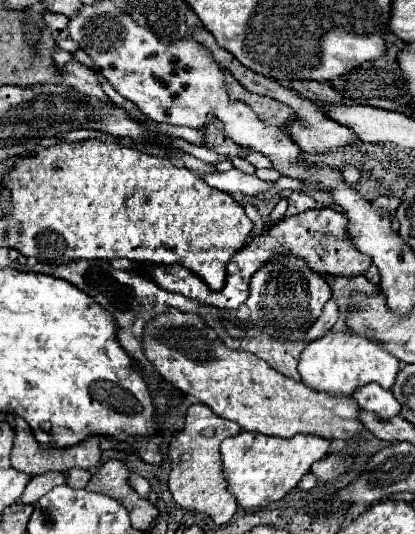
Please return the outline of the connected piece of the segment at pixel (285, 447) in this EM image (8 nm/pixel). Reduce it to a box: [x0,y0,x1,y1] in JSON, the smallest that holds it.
[221,430,329,510]

